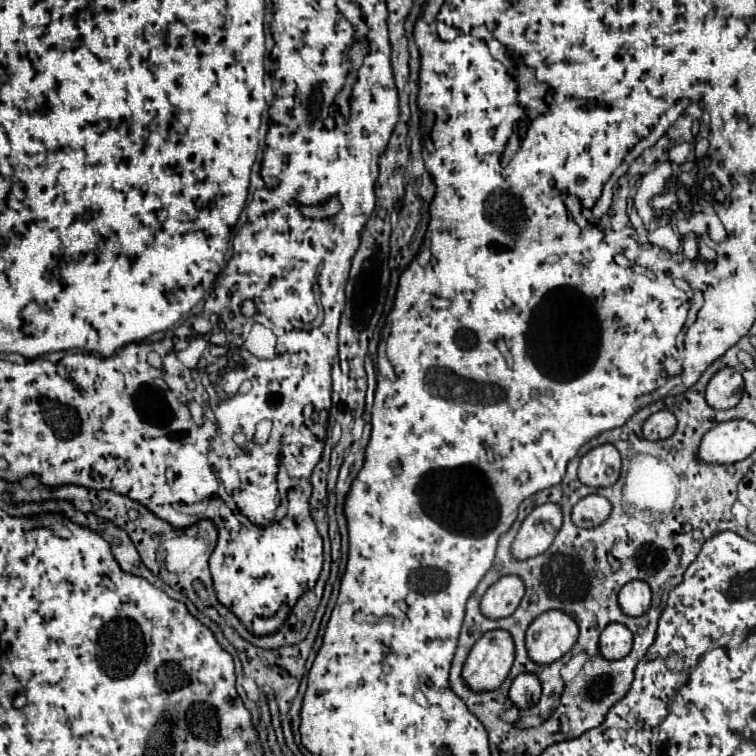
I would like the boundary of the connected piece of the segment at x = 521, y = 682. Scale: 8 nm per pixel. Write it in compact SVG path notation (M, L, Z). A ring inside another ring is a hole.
M520 673L510 685L510 699L518 709L528 709L536 705L540 695L542 695L542 685L534 673Z

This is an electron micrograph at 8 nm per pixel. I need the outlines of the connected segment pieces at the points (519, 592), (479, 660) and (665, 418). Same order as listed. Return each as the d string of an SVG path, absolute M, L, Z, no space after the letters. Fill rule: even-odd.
M506 575L488 587L480 601L480 609L490 619L508 617L520 605L524 591L524 581L520 581L520 577Z
M504 629L484 633L472 647L462 677L472 691L492 691L502 685L514 663L514 641Z
M658 411L646 419L642 433L650 441L668 439L676 431L676 425L678 425L678 421L670 411Z

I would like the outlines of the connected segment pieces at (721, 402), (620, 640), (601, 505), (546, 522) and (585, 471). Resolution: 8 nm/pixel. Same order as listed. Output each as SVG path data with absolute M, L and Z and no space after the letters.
M732 367L720 369L706 387L706 401L712 409L730 409L740 403L742 395L744 395L744 379Z
M620 623L608 625L600 635L600 653L606 659L622 659L632 651L634 633Z
M588 495L588 497L580 499L574 505L572 521L578 527L594 529L594 527L602 525L608 519L610 511L612 511L612 503L606 497L602 497L602 495Z
M544 503L532 509L532 513L524 519L514 543L512 543L512 555L516 559L530 559L540 553L544 553L556 533L562 525L562 513L560 505Z
M606 443L588 451L580 459L578 479L588 487L612 487L620 477L620 453Z

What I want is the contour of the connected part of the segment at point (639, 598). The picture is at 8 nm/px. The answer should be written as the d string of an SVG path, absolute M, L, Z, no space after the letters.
M640 579L626 583L618 593L618 603L620 603L622 611L632 617L646 613L650 609L650 599L652 599L650 585Z

